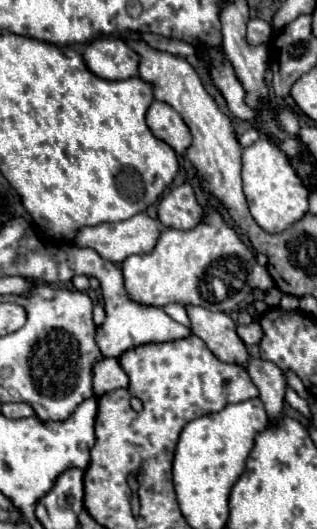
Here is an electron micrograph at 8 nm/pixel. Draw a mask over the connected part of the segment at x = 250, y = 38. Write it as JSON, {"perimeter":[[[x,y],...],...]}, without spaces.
{"perimeter":[[[251,18],[247,22],[247,42],[253,46],[265,44],[271,38],[271,26],[259,18]]]}

